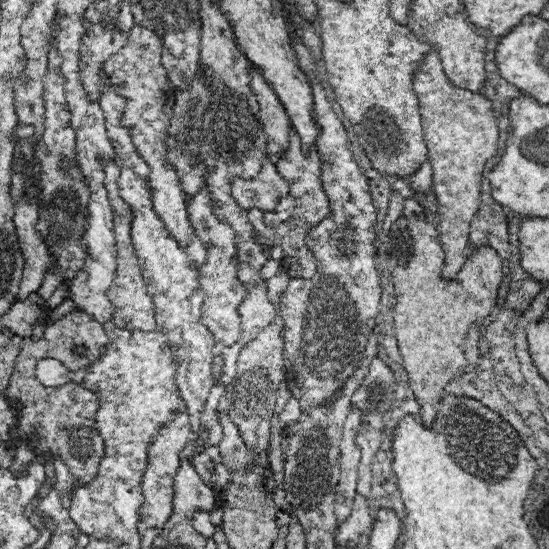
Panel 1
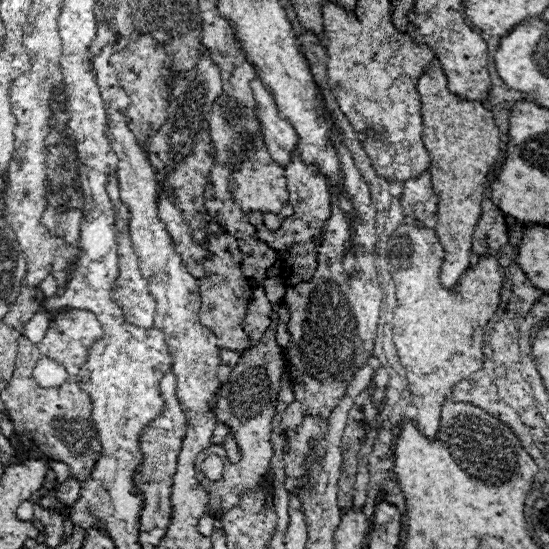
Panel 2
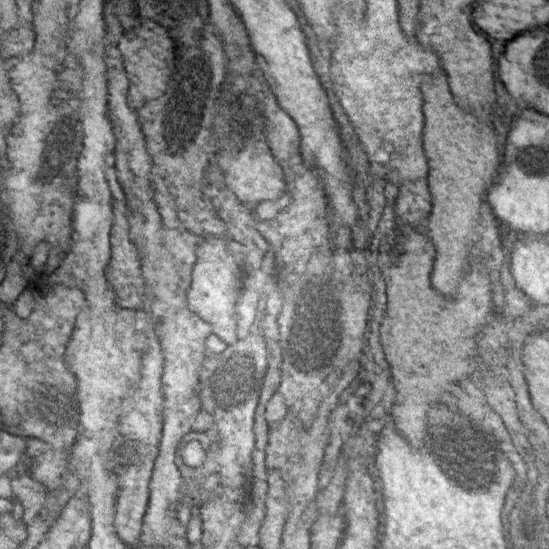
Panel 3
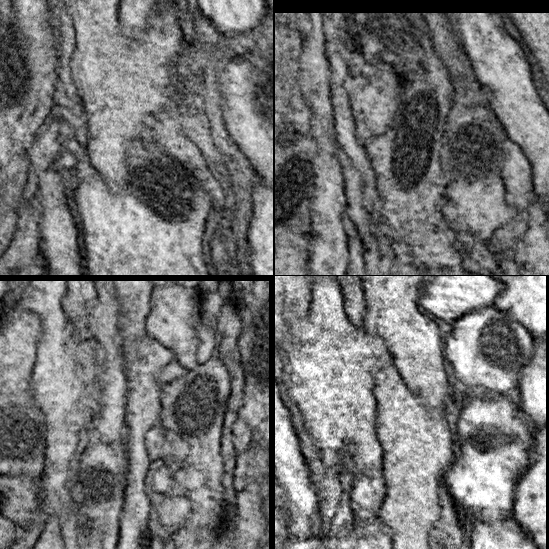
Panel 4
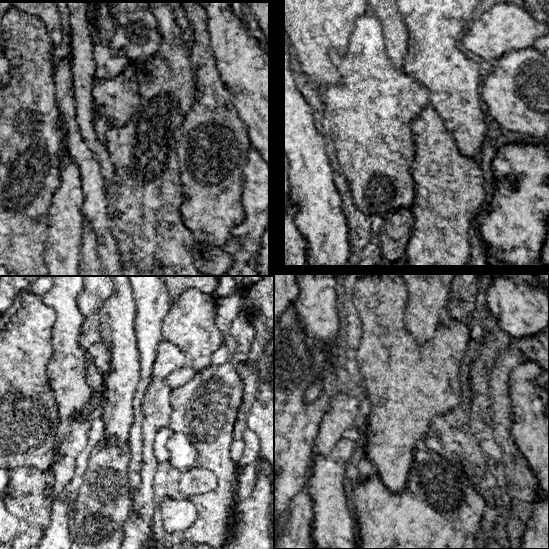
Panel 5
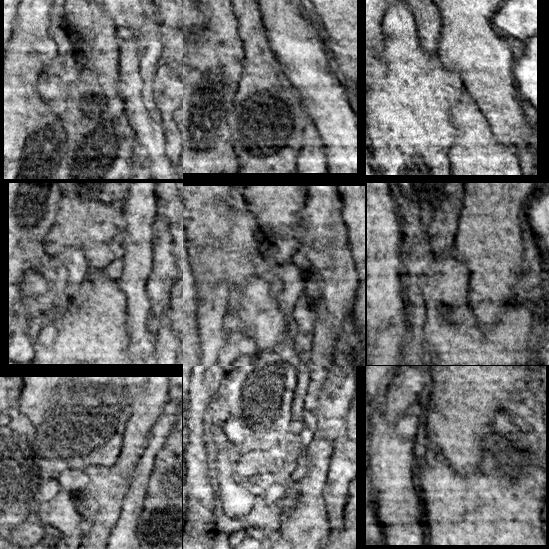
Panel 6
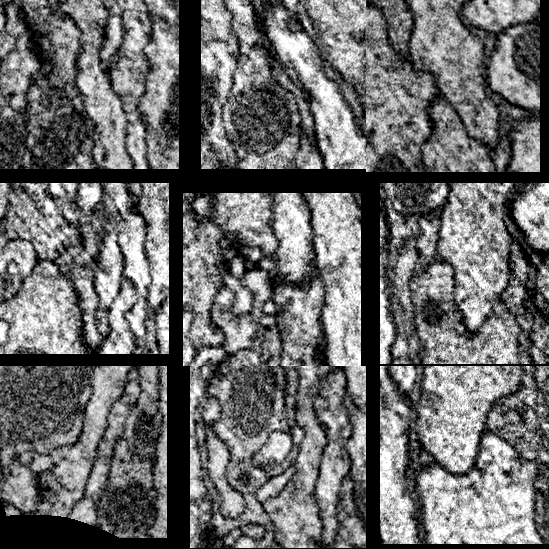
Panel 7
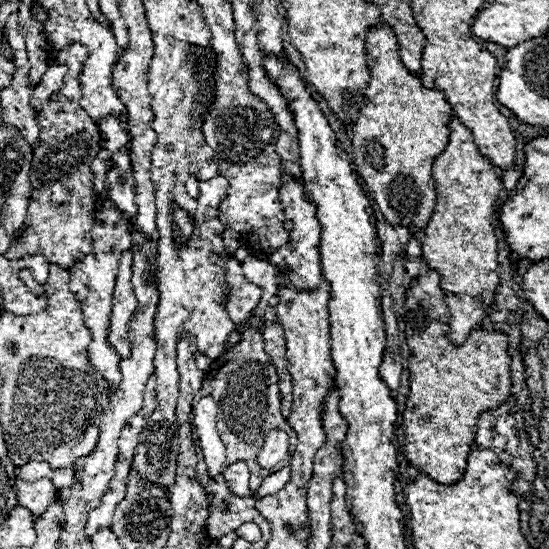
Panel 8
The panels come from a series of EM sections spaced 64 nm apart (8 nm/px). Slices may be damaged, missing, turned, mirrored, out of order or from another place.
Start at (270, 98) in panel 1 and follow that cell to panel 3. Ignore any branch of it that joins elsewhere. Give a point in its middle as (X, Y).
(284, 139)

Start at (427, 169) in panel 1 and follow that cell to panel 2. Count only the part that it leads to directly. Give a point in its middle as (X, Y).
(418, 199)

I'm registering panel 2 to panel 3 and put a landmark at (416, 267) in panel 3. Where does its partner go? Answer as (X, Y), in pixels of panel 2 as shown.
(425, 268)

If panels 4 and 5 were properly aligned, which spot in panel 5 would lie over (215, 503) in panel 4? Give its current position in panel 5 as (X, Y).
(221, 509)

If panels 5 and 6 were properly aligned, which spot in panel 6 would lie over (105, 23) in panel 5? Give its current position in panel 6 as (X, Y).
(168, 4)

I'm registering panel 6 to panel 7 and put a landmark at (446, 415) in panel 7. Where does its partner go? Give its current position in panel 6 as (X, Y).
(454, 421)

